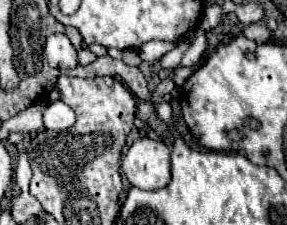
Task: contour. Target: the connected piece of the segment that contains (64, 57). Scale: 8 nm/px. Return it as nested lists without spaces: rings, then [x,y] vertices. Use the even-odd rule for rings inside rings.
[[[55,33],[47,39],[45,55],[47,55],[51,67],[57,67],[57,69],[77,67],[77,51],[71,45],[69,37],[63,33]]]

